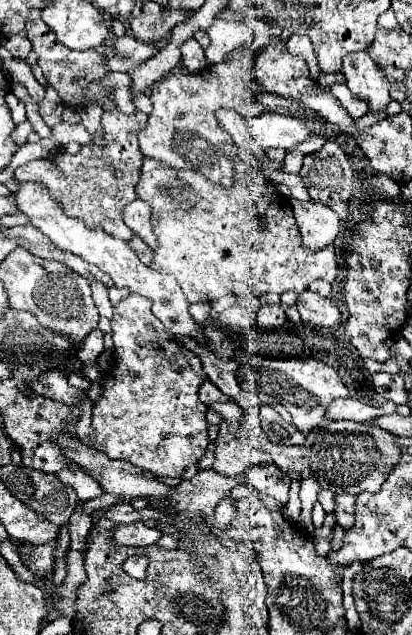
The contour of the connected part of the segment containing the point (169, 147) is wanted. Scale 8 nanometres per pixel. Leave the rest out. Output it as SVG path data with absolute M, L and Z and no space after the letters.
M241 47L233 51L223 63L209 65L199 73L173 73L155 83L149 95L153 101L149 123L137 135L141 153L173 169L199 171L205 179L229 187L229 179L235 175L233 163L239 155L239 149L231 135L219 127L215 113L219 109L233 109L249 121L251 117L259 117L269 111L269 107L261 105L257 95L249 91L261 89L261 85L251 75L257 53L259 51L255 49Z

